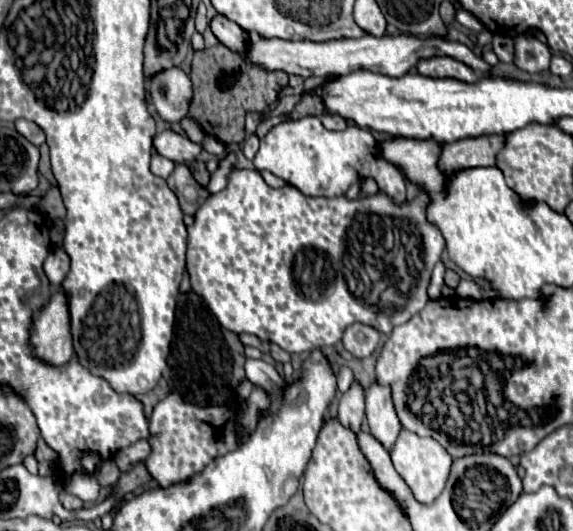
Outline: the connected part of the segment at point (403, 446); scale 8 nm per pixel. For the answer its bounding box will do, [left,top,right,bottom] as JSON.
[391,430,453,504]

